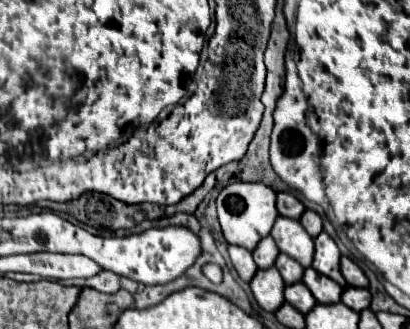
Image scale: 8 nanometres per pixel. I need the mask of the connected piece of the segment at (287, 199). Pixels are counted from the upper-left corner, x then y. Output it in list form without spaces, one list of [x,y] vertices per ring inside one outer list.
[[[279,192],[277,194],[277,210],[281,216],[285,218],[299,218],[305,210],[305,206],[293,196],[293,194],[285,194],[285,192]]]

